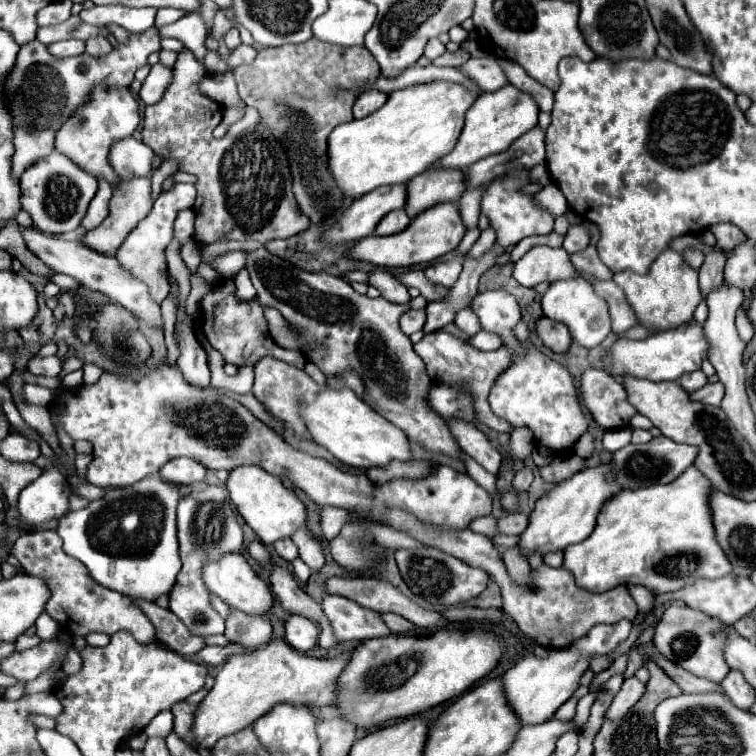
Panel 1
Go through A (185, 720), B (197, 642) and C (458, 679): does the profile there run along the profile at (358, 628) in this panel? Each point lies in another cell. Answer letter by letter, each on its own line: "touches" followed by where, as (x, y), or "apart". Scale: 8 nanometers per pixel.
A: apart
B: apart
C: touches (375, 637)

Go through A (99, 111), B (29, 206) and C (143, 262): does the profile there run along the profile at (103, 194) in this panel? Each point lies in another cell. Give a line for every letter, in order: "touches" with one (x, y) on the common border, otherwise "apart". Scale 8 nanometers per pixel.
A: touches (106, 179)
B: touches (89, 203)
C: apart

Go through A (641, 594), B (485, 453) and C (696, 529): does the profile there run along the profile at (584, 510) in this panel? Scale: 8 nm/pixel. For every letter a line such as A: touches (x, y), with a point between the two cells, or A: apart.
A: apart
B: apart
C: touches (595, 523)

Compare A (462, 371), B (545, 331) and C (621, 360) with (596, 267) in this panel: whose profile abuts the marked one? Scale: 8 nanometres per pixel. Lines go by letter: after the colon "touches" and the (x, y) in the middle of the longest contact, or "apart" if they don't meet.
A: apart
B: apart
C: apart

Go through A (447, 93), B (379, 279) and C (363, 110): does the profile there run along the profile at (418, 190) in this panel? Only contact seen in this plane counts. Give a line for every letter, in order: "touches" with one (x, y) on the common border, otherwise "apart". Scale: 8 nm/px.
A: touches (418, 174)
B: apart
C: apart

